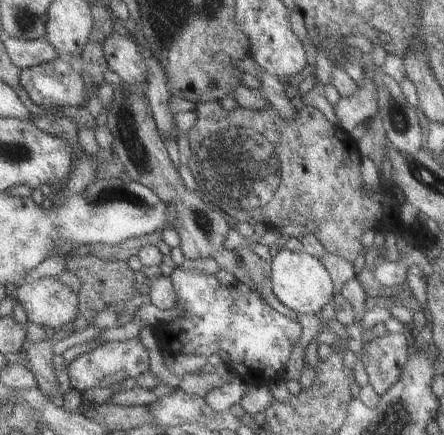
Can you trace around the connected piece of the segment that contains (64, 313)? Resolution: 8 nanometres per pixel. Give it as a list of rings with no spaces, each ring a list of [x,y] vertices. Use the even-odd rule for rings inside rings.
[[[55,276],[22,284],[17,288],[15,298],[26,310],[34,328],[39,324],[48,326],[59,335],[72,330],[70,325],[79,311],[78,294]]]

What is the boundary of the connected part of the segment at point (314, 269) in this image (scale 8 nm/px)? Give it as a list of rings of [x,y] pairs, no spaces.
[[[276,248],[274,258],[271,258],[270,261],[272,292],[284,306],[302,315],[315,315],[320,313],[322,308],[332,300],[334,296],[333,280],[319,259],[304,250],[291,251]]]

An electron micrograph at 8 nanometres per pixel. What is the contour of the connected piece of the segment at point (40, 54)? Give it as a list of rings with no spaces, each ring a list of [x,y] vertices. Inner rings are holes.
[[[8,37],[3,43],[12,64],[20,69],[59,58],[58,52],[45,38],[22,40],[22,38]]]

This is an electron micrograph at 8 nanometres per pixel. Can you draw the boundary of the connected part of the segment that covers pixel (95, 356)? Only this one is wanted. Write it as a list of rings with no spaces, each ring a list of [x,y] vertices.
[[[138,336],[124,340],[124,342],[108,341],[106,344],[96,346],[92,352],[86,352],[82,356],[74,358],[68,366],[67,373],[71,386],[80,391],[92,387],[110,388],[112,384],[124,379],[136,378],[140,374],[148,372],[149,358],[148,350]]]

